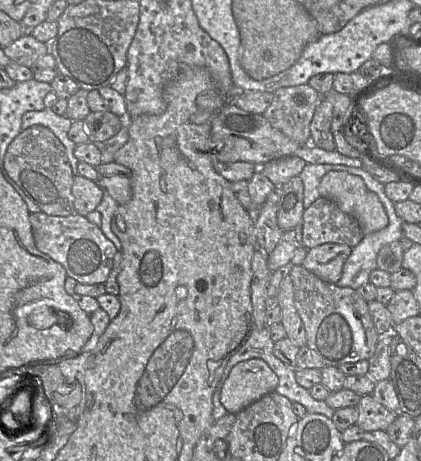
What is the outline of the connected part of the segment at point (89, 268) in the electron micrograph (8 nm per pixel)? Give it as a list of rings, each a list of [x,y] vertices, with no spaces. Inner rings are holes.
[[[38,212],[29,215],[29,222],[36,248],[60,263],[69,277],[82,284],[105,283],[117,249],[100,227],[77,213],[61,217]]]

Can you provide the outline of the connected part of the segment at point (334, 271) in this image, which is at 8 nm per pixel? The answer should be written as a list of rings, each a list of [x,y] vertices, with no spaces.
[[[325,243],[308,249],[302,266],[325,282],[336,284],[352,248],[345,244]]]

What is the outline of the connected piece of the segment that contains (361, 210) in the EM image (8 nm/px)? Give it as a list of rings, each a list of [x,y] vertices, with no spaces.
[[[329,171],[319,183],[320,197],[334,201],[359,224],[363,236],[388,225],[388,216],[377,194],[359,176],[344,171]]]

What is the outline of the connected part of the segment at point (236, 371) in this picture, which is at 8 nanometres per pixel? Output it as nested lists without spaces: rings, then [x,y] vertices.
[[[262,359],[237,363],[225,379],[220,401],[228,413],[237,414],[253,402],[275,391],[278,377]]]

